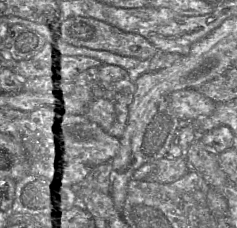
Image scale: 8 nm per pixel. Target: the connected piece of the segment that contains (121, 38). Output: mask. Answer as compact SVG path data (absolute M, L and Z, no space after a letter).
M52 16L51 33L64 42L94 50L109 51L118 55L134 57L140 61L152 58L157 48L139 34L124 32L106 22L82 16L66 16L55 20Z

